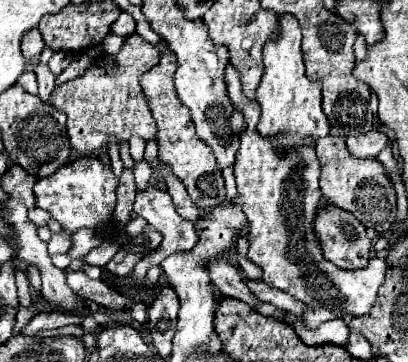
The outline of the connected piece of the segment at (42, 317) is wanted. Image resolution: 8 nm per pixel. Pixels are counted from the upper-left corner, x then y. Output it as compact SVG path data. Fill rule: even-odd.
M38 312L32 316L32 320L22 328L22 334L36 334L40 330L54 330L68 324L80 324L80 318L64 316L60 312Z

